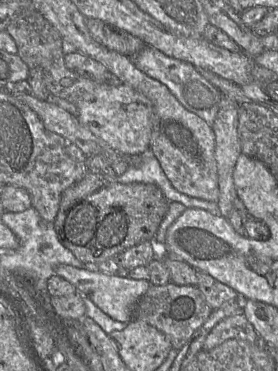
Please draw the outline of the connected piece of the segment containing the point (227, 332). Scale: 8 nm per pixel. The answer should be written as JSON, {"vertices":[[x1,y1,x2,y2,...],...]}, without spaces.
{"vertices":[[240,313,217,323,207,335,202,350,209,351,229,339,240,339,250,344,257,344,260,336,244,313]]}

